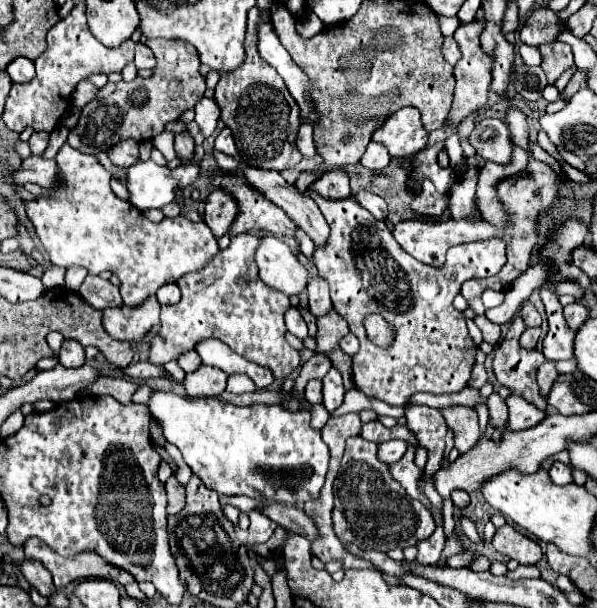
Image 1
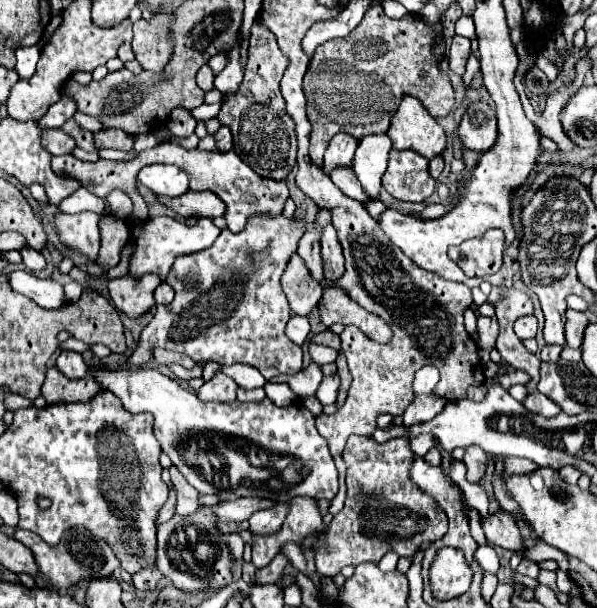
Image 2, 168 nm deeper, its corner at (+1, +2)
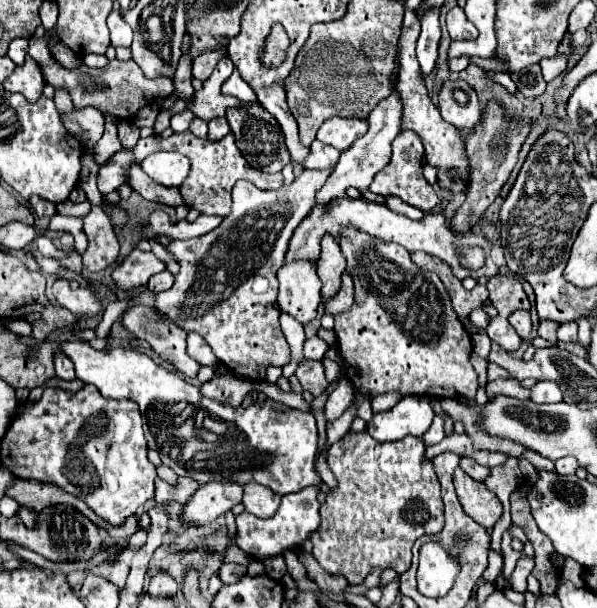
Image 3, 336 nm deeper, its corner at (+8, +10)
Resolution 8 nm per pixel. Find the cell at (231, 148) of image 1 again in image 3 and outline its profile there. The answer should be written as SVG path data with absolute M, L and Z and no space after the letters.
M214 118L208 122L208 138L210 140L222 140L230 132L230 124L226 118Z

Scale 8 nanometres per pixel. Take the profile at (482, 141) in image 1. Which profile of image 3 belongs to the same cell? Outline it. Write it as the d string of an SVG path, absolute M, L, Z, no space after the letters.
M454 78L446 80L438 92L438 108L446 122L456 128L474 128L480 122L482 106L468 82Z

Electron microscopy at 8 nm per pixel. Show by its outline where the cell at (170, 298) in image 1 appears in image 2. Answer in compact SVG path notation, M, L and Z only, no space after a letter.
M161 282L155 288L155 300L157 300L157 304L169 304L173 300L173 296L175 296L173 288L169 284L165 284L165 282Z

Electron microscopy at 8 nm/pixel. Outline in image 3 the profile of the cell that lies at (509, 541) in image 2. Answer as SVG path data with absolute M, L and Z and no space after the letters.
M456 468L456 472L454 472L454 486L456 486L456 494L458 494L458 500L464 508L464 512L468 516L472 516L484 528L492 530L492 526L496 524L496 520L502 514L502 504L494 496L494 492L490 492L486 488L486 484L472 480L460 468Z

